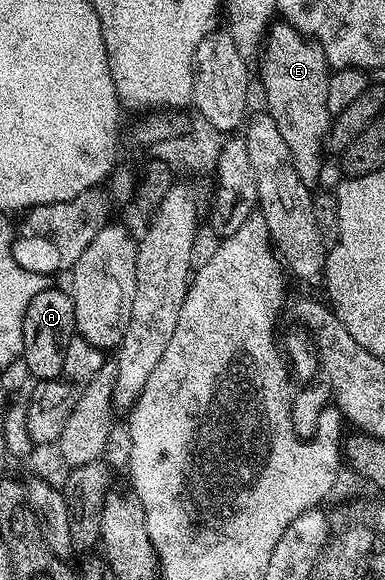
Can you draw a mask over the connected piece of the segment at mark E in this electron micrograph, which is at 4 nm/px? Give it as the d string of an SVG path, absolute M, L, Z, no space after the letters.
M276 21L264 36L259 63L260 83L264 86L264 99L268 102L266 112L278 125L282 140L286 141L292 154L298 176L309 188L315 188L324 171L328 129L334 118L326 105L330 68L324 51L315 39L302 34L289 23Z

